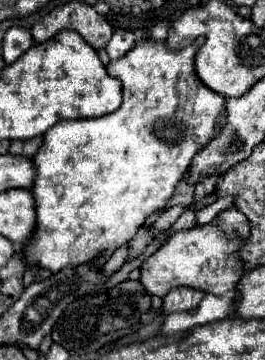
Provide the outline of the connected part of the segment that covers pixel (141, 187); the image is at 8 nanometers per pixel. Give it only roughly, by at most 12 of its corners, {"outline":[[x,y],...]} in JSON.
{"outline":[[140,39],[122,107],[58,121],[26,267],[106,257],[224,119],[196,49]]}

